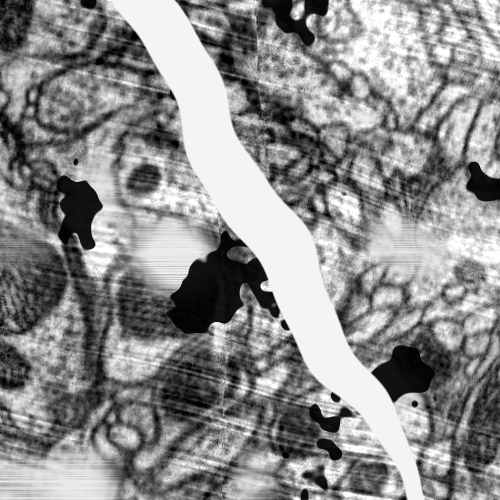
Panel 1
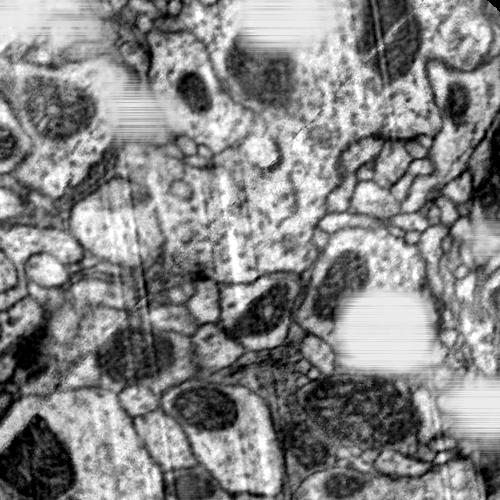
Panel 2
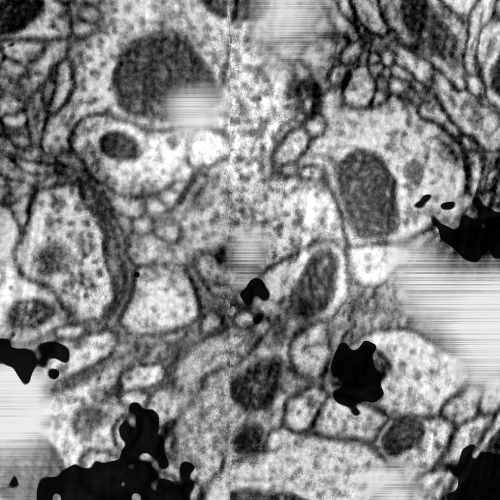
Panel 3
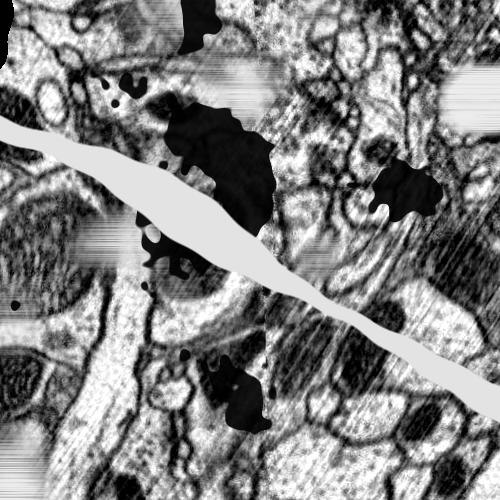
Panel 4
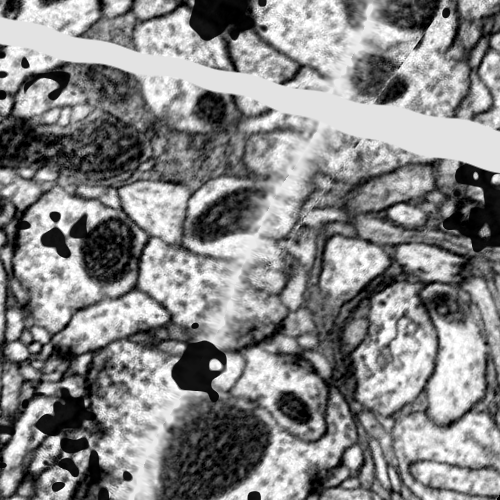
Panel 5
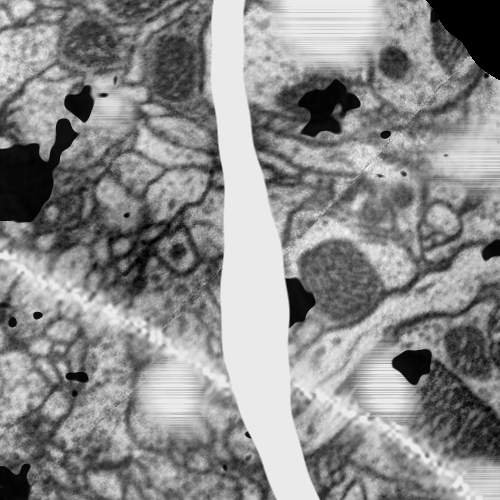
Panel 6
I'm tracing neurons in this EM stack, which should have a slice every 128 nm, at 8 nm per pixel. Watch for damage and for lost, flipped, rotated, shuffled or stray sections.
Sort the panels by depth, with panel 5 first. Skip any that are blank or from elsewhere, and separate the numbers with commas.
5, 3, 2, 4, 6, 1

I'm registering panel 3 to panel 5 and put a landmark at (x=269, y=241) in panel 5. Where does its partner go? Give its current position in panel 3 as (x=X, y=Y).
(x=242, y=281)

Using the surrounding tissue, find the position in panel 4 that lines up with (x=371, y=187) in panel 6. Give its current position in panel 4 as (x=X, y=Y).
(x=247, y=350)

